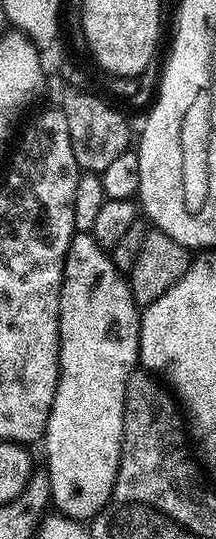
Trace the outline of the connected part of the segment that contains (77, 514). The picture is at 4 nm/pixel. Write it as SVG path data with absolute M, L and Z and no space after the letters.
M89 234L74 235L69 243L63 266L61 279L61 359L59 361L59 375L57 377L57 393L53 399L53 409L49 415L49 425L45 428L43 445L45 444L45 460L49 481L51 482L52 503L57 504L56 511L70 520L78 522L88 521L88 516L96 512L104 513L107 505L113 499L113 487L117 477L117 467L121 461L121 439L123 438L123 414L125 413L125 391L129 377L133 375L139 364L139 337L141 325L139 323L139 308L133 303L133 296L129 292L126 277L113 265L112 255L106 249L100 248L97 241Z

